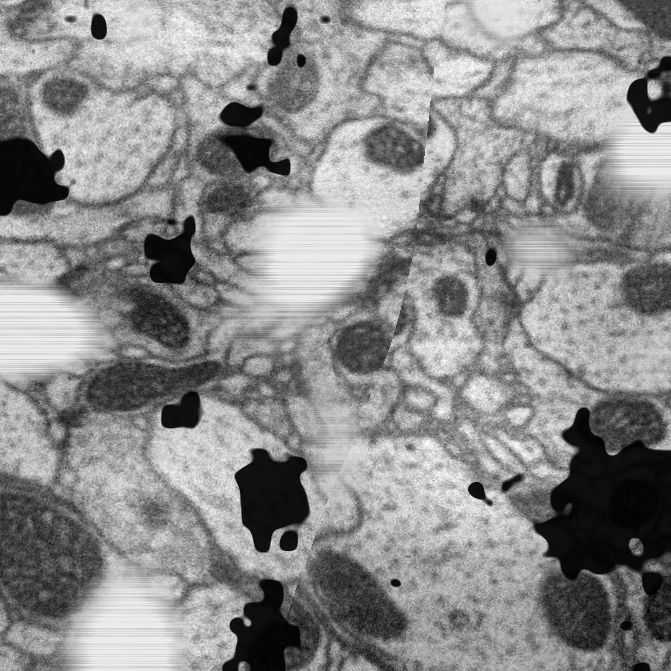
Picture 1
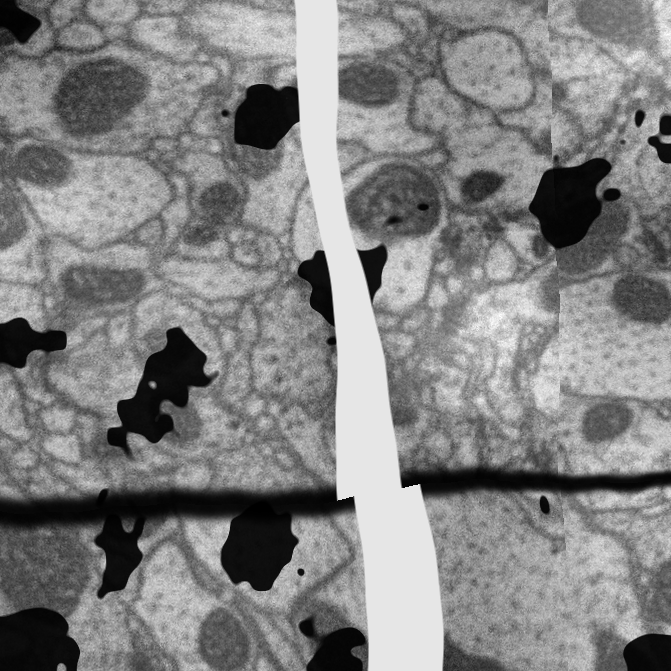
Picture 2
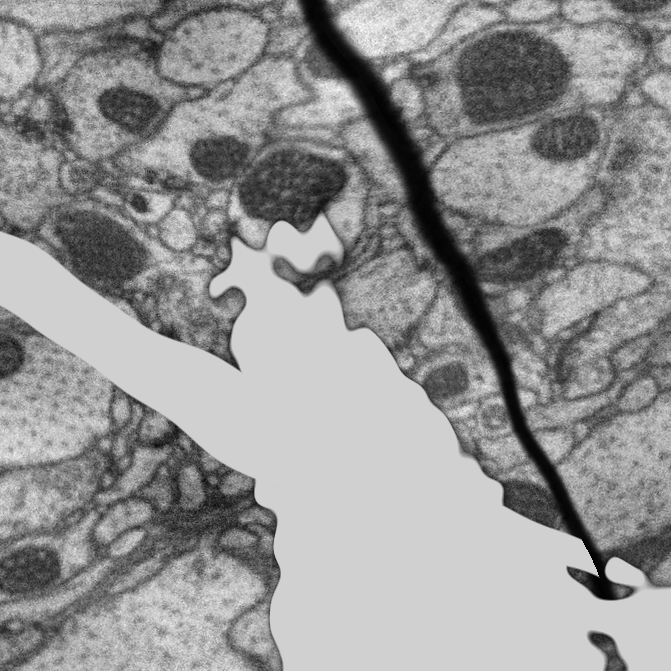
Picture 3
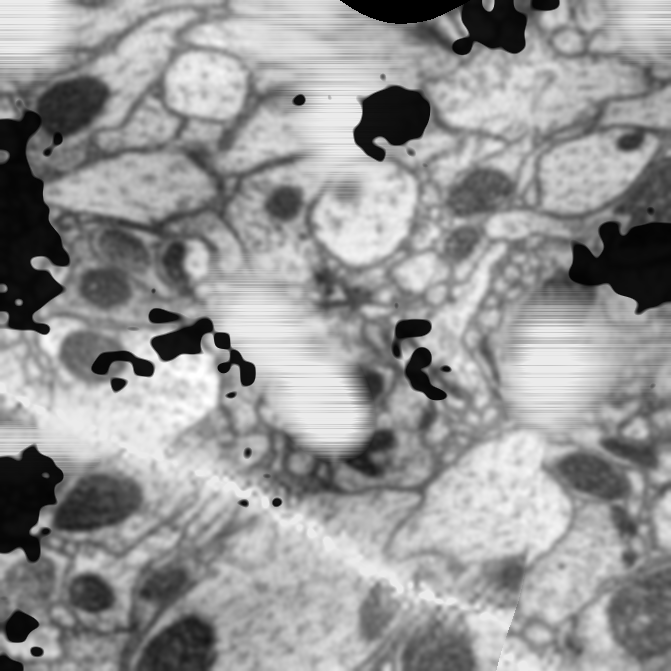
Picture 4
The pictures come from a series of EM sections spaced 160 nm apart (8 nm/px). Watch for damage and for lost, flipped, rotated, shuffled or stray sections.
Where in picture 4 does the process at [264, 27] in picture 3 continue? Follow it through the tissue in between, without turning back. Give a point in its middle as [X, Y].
[202, 84]

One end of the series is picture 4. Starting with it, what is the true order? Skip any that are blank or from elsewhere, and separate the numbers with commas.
4, 1, 2, 3

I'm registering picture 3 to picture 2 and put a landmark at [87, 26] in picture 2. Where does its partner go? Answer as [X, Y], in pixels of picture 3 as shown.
[515, 0]

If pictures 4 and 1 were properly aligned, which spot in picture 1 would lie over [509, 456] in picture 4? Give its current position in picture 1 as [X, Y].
[209, 410]

